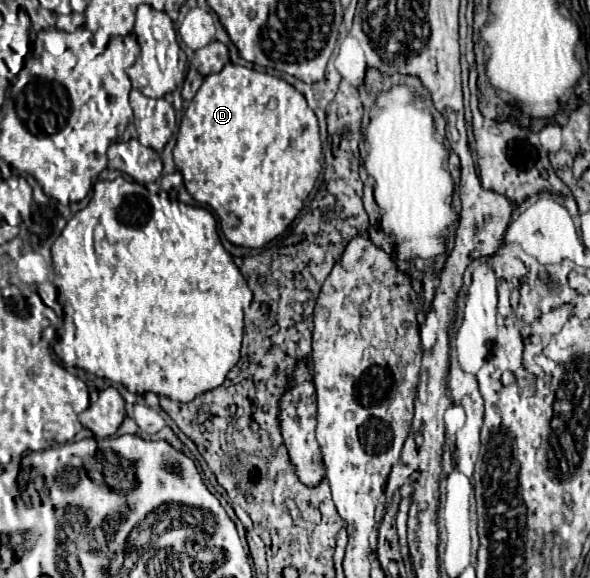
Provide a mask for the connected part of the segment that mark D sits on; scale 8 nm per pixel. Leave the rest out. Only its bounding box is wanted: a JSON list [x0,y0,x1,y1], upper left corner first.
[174,64,322,249]

